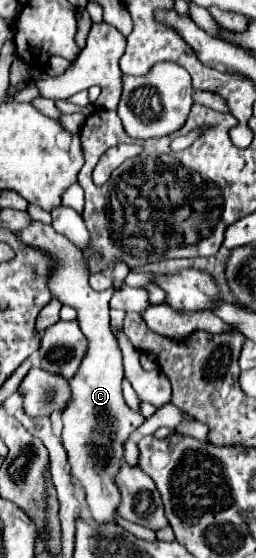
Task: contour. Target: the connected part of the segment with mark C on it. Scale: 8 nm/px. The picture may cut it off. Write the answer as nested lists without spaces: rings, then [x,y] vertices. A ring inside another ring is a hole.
[[[30,221],[20,233],[20,239],[28,245],[46,249],[48,255],[56,257],[56,271],[50,275],[48,287],[60,303],[72,305],[78,311],[78,321],[82,333],[88,337],[88,353],[72,379],[70,385],[70,401],[62,409],[62,445],[68,453],[68,463],[72,477],[80,481],[86,491],[86,503],[98,523],[114,523],[118,515],[118,505],[122,501],[120,489],[116,485],[116,473],[124,463],[124,443],[130,439],[132,431],[144,423],[140,413],[134,413],[122,395],[122,353],[118,347],[116,337],[110,333],[110,315],[108,315],[108,301],[112,297],[114,287],[102,293],[94,291],[88,285],[88,271],[82,259],[82,253],[66,241],[62,233],[56,233],[52,225]]]

